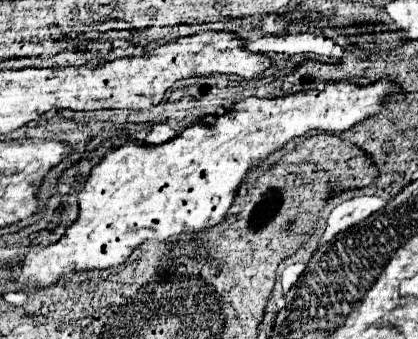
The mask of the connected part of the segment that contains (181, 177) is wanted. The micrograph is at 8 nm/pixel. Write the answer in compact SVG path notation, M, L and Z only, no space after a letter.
M390 80L368 86L336 82L326 84L322 92L310 90L272 100L252 96L238 102L232 112L216 116L214 126L188 126L174 140L160 146L128 142L116 148L92 168L78 196L78 220L66 230L60 242L28 252L20 264L16 284L36 282L46 288L74 272L120 266L144 240L166 240L180 232L216 226L224 220L240 180L254 162L280 150L294 136L304 136L310 130L338 134L378 114L386 104L386 90L394 86Z

